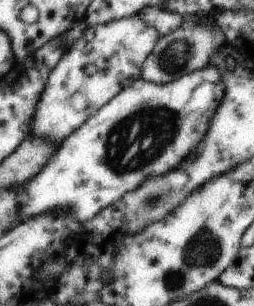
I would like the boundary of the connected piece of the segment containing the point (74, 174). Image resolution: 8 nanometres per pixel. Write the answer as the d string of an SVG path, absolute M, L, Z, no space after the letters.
M211 64L166 84L141 78L126 87L69 135L45 169L23 187L24 191L20 196L22 214L17 224L28 217L51 212L61 212L75 218L76 222L82 221L85 224L112 203L119 202L129 191L141 187L149 178L164 176L177 169L187 159L187 155L203 141L213 117L217 115L226 87L224 81L221 81L224 79L221 73L220 67Z

